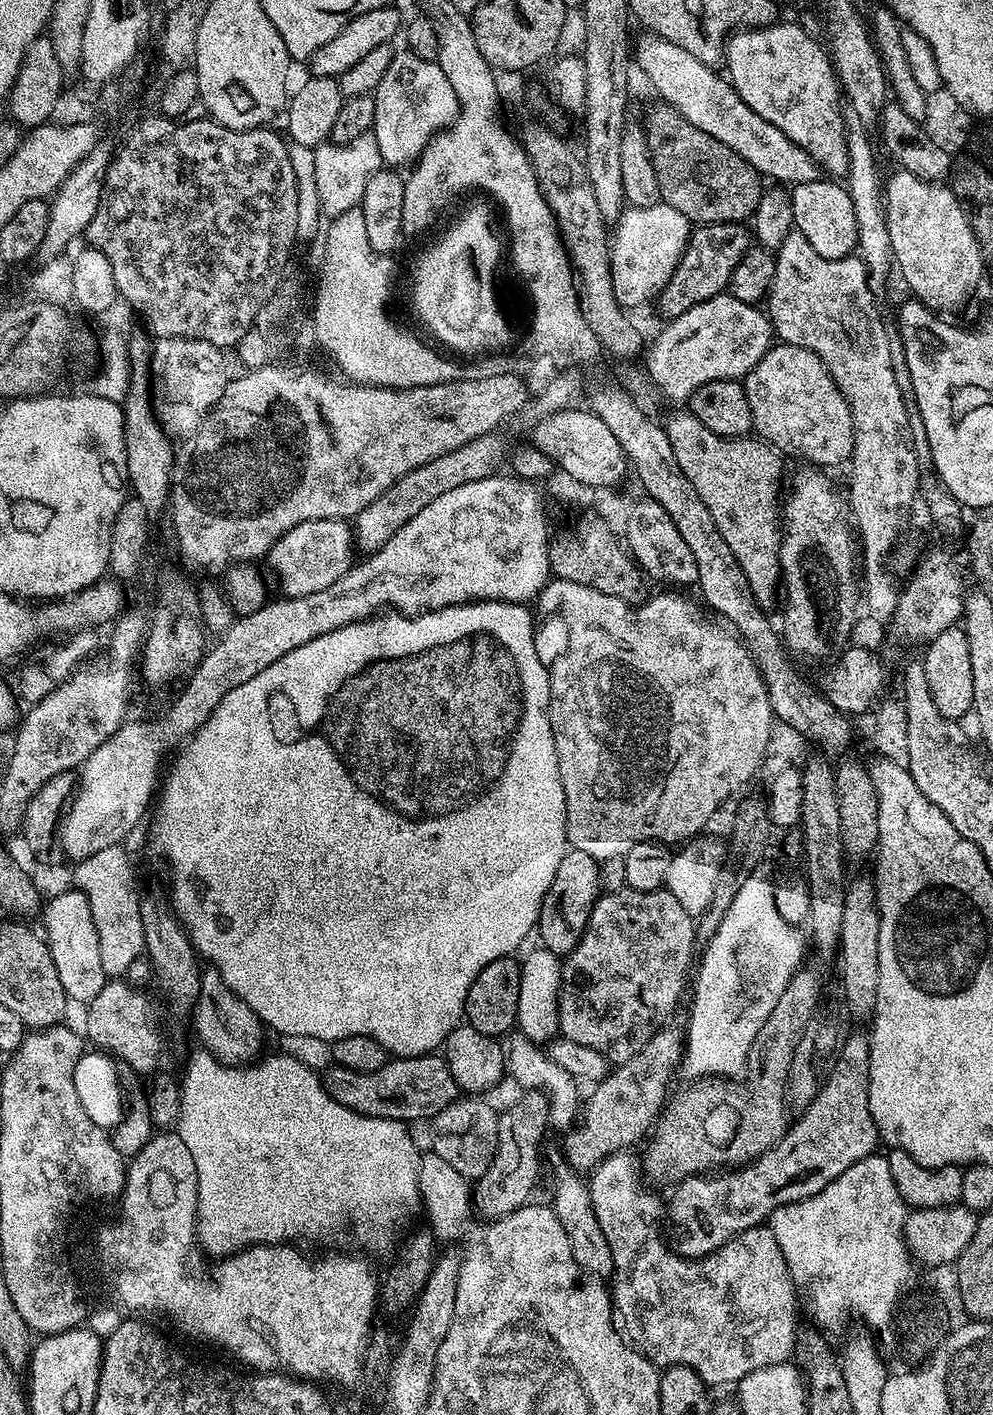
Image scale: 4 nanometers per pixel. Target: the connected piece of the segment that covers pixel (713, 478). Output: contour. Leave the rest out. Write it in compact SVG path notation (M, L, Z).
M676 410L676 413L666 420L666 431L670 438L670 446L674 446L674 458L678 458L678 466L682 466L682 474L690 478L690 486L694 486L694 490L698 490L698 498L706 502L706 510L710 510L714 526L718 526L718 534L726 538L726 546L730 546L734 558L738 558L738 566L742 566L742 574L746 574L746 582L754 594L756 603L765 610L771 609L770 606L775 600L777 603L778 593L782 588L780 564L774 564L772 510L774 496L782 496L780 479L784 476L784 464L780 461L781 453L775 447L756 438L733 438L714 434L714 430L698 422L698 418L688 410Z

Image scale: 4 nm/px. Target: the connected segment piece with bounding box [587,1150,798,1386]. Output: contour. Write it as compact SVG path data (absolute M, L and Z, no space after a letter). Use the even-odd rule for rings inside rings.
M625 1150L608 1156L592 1169L587 1181L594 1214L598 1214L598 1226L602 1226L610 1254L614 1254L610 1295L627 1339L657 1369L681 1364L694 1370L709 1386L735 1385L754 1370L785 1363L793 1355L798 1331L798 1289L792 1283L786 1258L782 1258L778 1238L774 1238L772 1229L761 1226L746 1230L723 1244L718 1251L696 1260L677 1254L670 1247L665 1233L664 1236L660 1233L660 1220L662 1224L666 1216L665 1201L659 1200L644 1185L640 1177L641 1161L637 1157L635 1160L632 1154Z

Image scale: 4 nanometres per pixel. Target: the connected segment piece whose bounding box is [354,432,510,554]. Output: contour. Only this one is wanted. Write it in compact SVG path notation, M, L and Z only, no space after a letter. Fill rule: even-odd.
M487 432L484 436L479 436L477 440L470 441L466 446L442 454L428 464L416 468L410 474L406 474L398 482L394 482L394 486L390 486L390 490L386 490L377 500L370 502L370 506L366 506L366 510L362 510L356 515L354 518L355 547L359 551L361 548L364 554L382 550L382 546L386 546L386 542L390 542L393 534L402 526L406 526L406 522L410 522L410 518L414 518L414 514L418 514L418 510L426 510L426 506L430 506L430 502L434 502L434 498L439 498L442 494L454 490L454 486L466 486L466 482L485 480L487 476L496 476L503 464L505 467L509 452L507 442L500 437L500 434Z

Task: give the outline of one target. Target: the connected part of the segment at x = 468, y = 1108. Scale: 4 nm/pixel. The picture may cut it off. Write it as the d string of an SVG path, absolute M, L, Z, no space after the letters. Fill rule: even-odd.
M470 1096L460 1098L446 1110L439 1113L434 1125L437 1130L430 1144L431 1151L445 1159L464 1179L477 1180L489 1169L497 1152L499 1111L490 1107L485 1099Z

